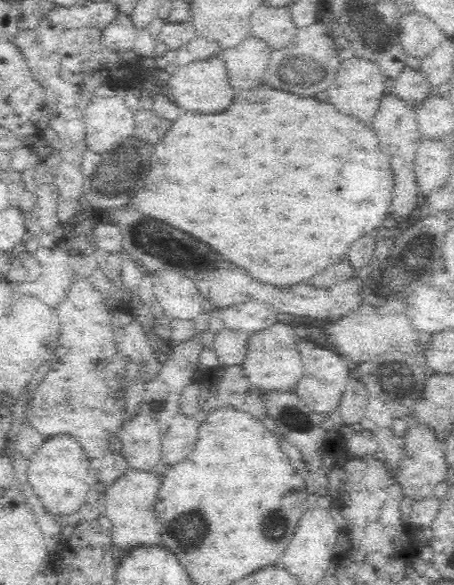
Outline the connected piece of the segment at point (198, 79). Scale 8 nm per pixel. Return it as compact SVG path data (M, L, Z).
M221 55L211 56L204 60L196 60L191 63L192 66L184 66L178 68L172 74L172 82L170 82L170 90L172 92L192 92L192 94L174 94L174 98L168 98L165 105L167 108L176 112L176 110L190 110L190 112L198 112L198 114L222 114L226 112L234 100L236 100L236 92L232 90L229 68Z

